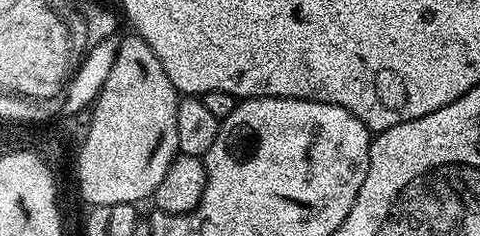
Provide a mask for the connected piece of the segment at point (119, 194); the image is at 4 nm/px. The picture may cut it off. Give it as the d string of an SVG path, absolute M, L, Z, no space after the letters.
M127 35L121 37L119 43L119 51L115 55L115 64L111 66L111 75L107 75L107 83L103 83L101 93L97 96L96 101L91 106L93 118L91 119L91 127L87 133L84 142L79 145L81 154L77 157L77 185L81 188L81 197L85 201L89 201L90 206L94 205L110 205L111 203L141 203L141 200L152 198L155 187L159 187L159 182L163 180L163 174L167 172L167 167L171 163L171 159L177 156L177 136L175 135L175 111L177 110L177 102L179 94L177 88L171 83L171 79L167 79L167 71L163 71L163 63L159 63L159 55L155 55L155 51L151 51L151 47L141 37L136 35Z

